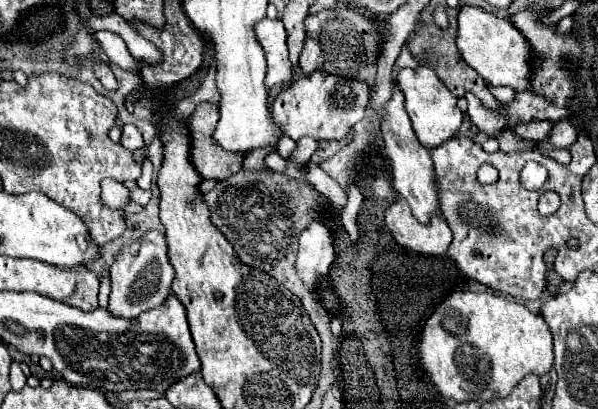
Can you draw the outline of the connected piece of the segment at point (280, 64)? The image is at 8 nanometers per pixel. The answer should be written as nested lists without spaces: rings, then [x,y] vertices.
[[[262,19],[260,25],[254,27],[256,37],[266,53],[268,61],[268,75],[266,75],[266,87],[272,89],[274,85],[292,83],[294,69],[288,59],[288,47],[286,47],[286,29],[280,19]]]

